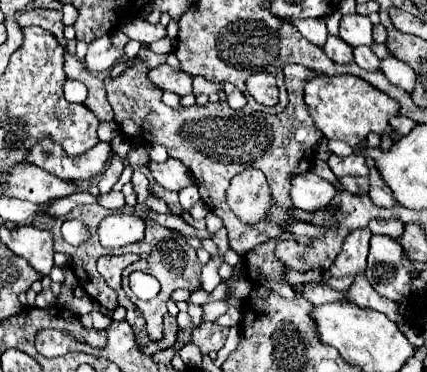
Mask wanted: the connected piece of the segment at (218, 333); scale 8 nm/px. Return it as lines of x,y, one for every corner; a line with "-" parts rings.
203,322
201,326
197,326
191,332
191,342
197,344
203,354
221,350
225,340
227,340
227,328
215,324
215,322

